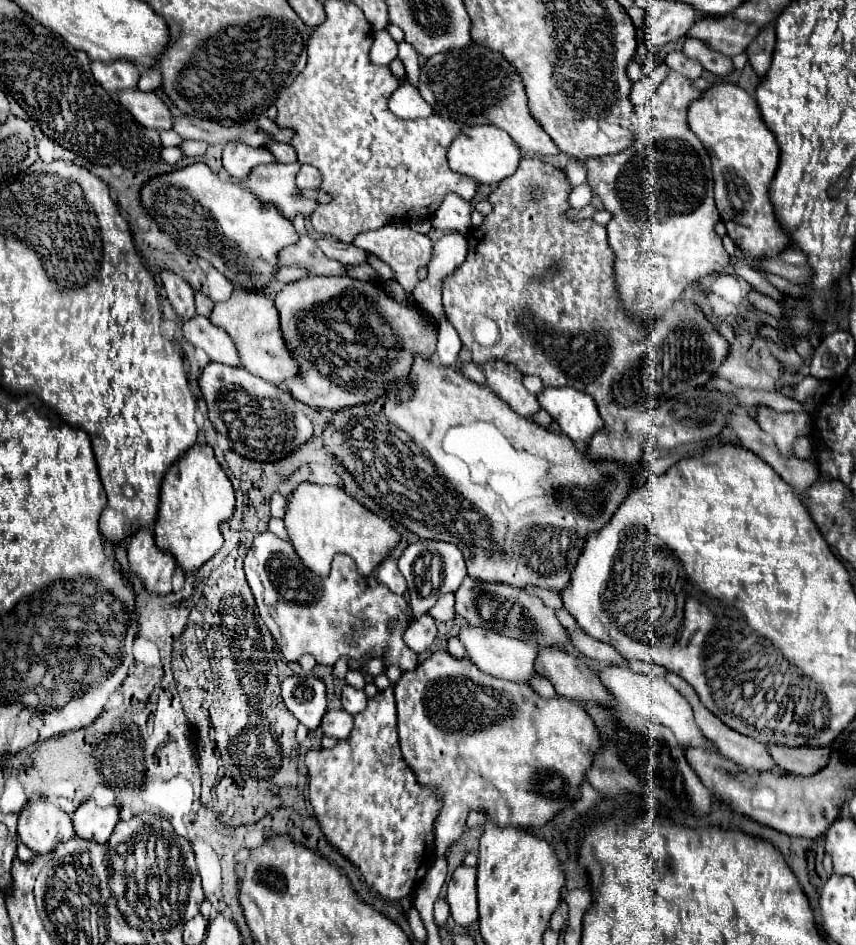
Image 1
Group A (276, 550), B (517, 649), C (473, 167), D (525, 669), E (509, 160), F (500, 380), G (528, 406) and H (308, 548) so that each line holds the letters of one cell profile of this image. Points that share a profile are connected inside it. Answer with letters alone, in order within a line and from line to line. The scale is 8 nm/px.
A
B D
C E
F G
H

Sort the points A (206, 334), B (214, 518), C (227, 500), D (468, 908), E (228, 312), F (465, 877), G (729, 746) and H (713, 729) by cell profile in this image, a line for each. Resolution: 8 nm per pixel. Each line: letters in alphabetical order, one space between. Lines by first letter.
A
B C
D F
E
G H

